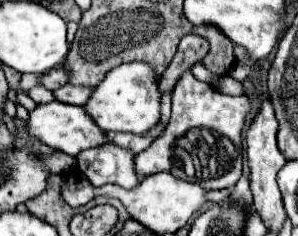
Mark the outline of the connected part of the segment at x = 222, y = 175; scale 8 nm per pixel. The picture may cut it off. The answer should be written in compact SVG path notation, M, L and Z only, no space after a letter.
M187 72L177 82L171 102L173 108L167 128L147 150L135 156L137 176L171 172L175 178L199 184L205 190L233 188L241 176L241 130L249 110L247 96L219 94Z

